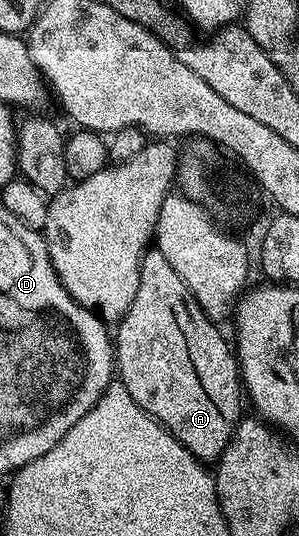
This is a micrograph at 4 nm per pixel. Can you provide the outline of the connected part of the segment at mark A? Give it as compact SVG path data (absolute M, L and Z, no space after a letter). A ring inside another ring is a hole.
M150 250L142 255L135 302L131 302L127 314L121 317L116 328L115 372L127 394L131 394L133 401L158 424L162 424L181 445L191 450L196 460L220 460L238 420L243 416L243 384L239 379L237 357L230 341L228 344L224 334L217 329L220 327L203 314L183 278L175 274L171 262L167 262L161 252Z

